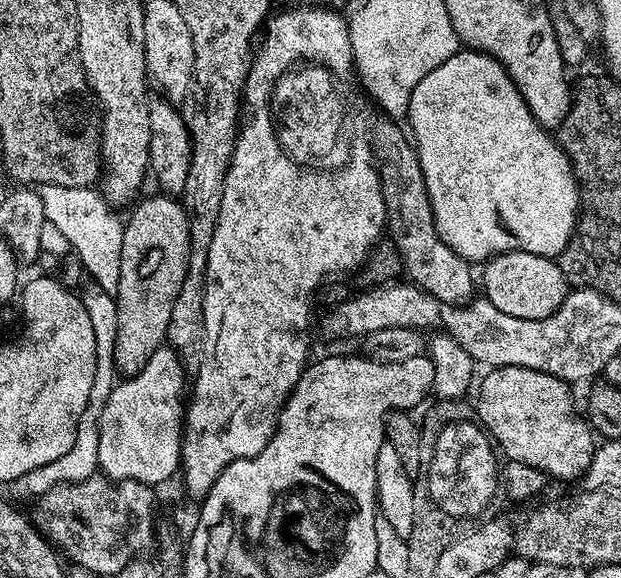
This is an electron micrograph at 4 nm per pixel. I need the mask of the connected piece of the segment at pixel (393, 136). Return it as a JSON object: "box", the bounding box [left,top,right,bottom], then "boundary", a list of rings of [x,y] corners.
{"box":[370,120,477,304],"boundary":[[[391,120],[376,121],[373,126],[373,133],[370,135],[371,146],[374,150],[374,158],[379,170],[379,183],[385,200],[385,212],[387,213],[386,233],[393,244],[397,244],[397,252],[401,252],[401,260],[406,277],[423,290],[429,291],[435,298],[452,304],[466,304],[472,301],[477,290],[477,278],[471,275],[472,263],[462,258],[441,236],[435,227],[433,220],[433,208],[429,200],[429,192],[425,188],[425,176],[421,172],[419,156],[415,152],[414,145],[409,141],[402,125]]]}

